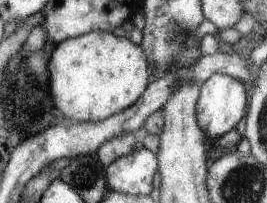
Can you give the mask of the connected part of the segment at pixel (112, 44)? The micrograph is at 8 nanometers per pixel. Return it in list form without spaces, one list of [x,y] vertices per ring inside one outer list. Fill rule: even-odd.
[[[100,30],[58,43],[49,56],[48,73],[54,107],[82,123],[104,121],[128,109],[151,83],[147,52],[130,38]]]

